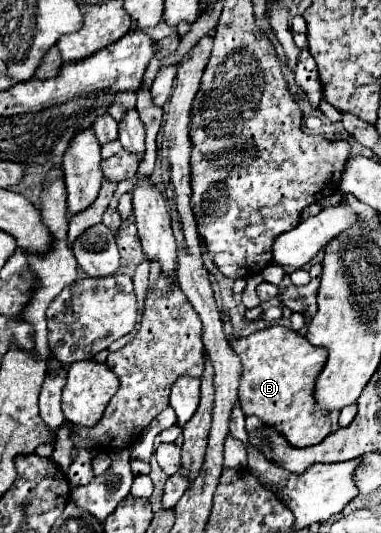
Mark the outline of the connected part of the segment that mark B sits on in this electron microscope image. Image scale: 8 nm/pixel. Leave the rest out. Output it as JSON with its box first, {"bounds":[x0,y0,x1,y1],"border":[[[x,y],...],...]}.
{"bounds":[232,325,332,447],"border":[[[274,325],[248,337],[232,339],[234,353],[242,359],[240,407],[244,415],[256,415],[262,423],[276,429],[292,447],[310,447],[320,443],[332,429],[330,417],[320,411],[312,399],[312,385],[324,367],[326,349],[314,347],[298,331]]]}

